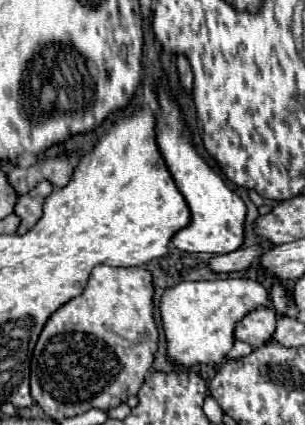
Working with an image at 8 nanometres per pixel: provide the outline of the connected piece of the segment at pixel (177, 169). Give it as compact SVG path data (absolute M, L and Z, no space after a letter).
M161 76L161 88L159 88L159 112L155 120L155 134L157 134L157 146L165 158L165 164L187 200L187 206L191 210L191 222L181 228L173 236L173 244L179 250L185 252L209 252L209 254L227 254L237 250L243 244L243 222L245 222L245 202L227 188L227 184L221 180L221 176L203 160L203 156L197 152L191 130L183 118L183 112L173 98L173 92L169 88L167 76Z

